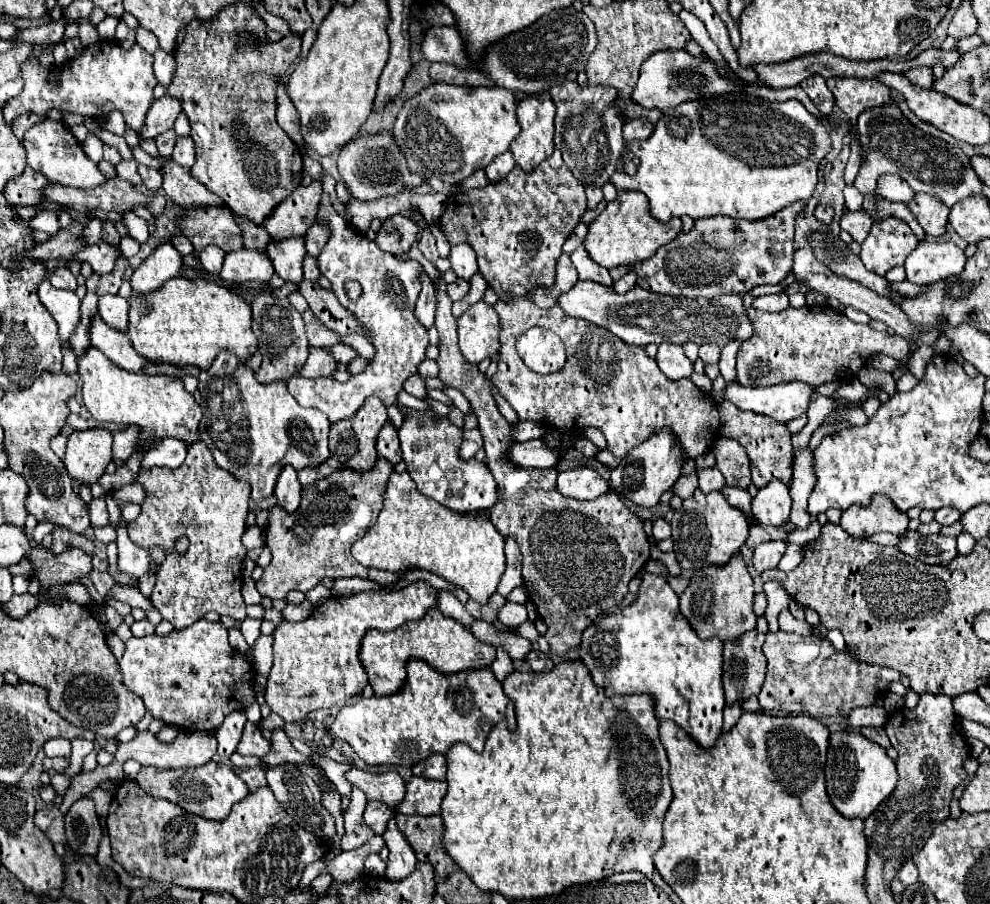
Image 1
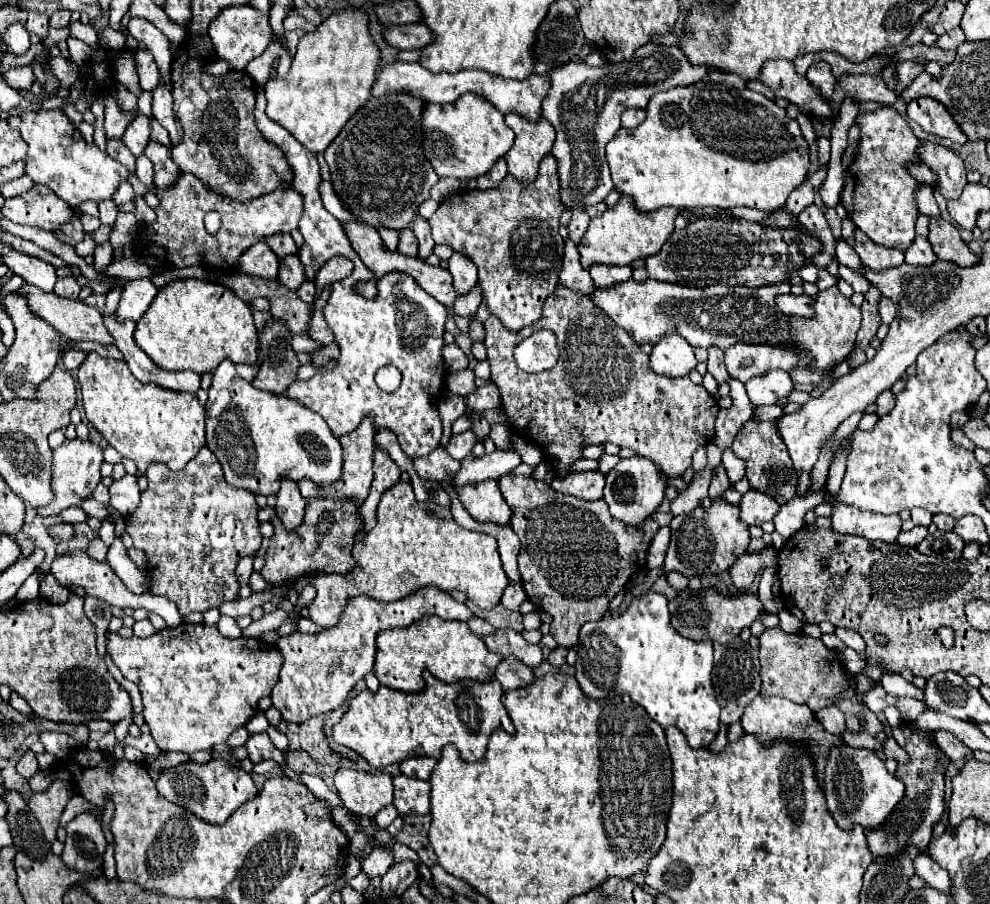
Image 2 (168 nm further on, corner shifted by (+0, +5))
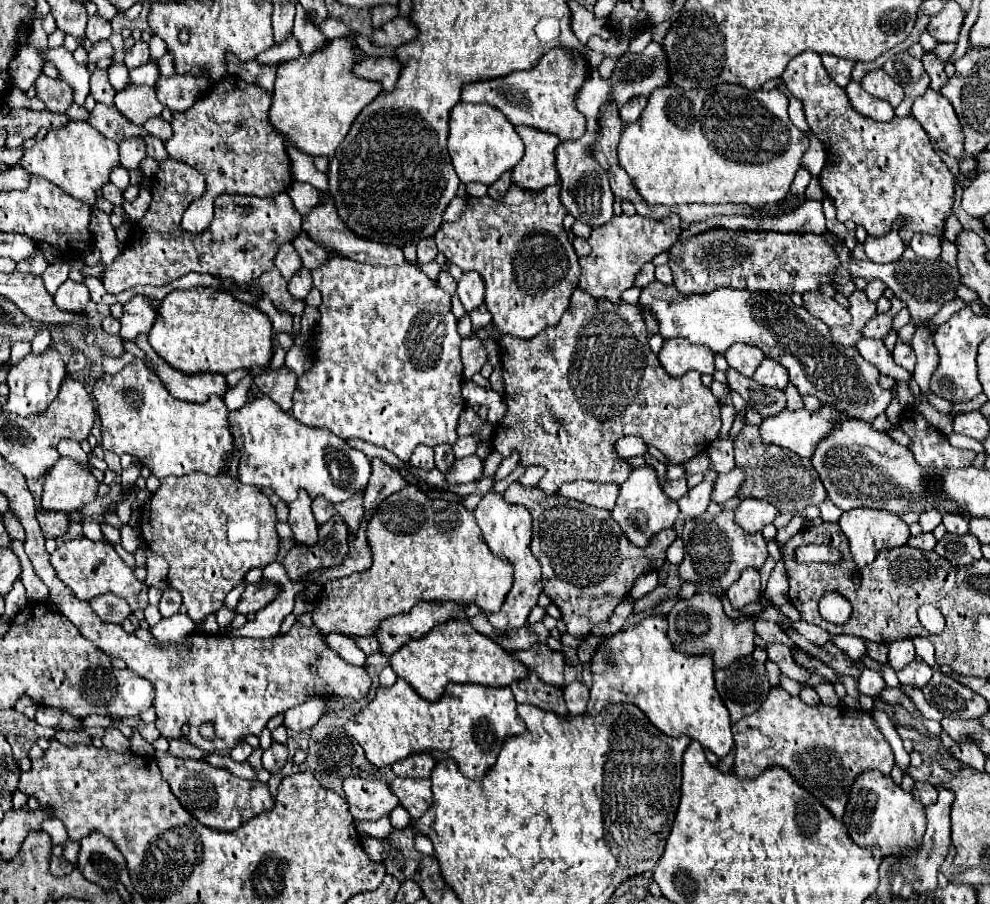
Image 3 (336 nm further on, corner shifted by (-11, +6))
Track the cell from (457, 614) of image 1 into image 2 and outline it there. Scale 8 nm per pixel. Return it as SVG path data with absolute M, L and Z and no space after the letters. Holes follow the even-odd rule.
M478 616L470 618L470 622L466 622L466 624L468 624L468 628L470 628L476 636L480 636L480 638L484 638L484 636L488 636L488 634L494 634L494 626L490 626L486 620L482 620L482 618L478 618Z

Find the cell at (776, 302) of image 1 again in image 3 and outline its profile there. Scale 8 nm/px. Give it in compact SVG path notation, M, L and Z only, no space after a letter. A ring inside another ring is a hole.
M809 291L803 293L803 307L813 315L819 317L825 325L847 325L849 313L843 305L833 301L831 297L825 297L821 291Z

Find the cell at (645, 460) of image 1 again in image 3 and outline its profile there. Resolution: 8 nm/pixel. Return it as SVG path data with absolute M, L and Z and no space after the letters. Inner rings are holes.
M643 465L633 469L633 473L629 475L629 479L619 487L619 497L617 497L617 505L613 509L613 519L621 525L621 529L625 531L625 535L629 537L629 541L633 541L639 547L645 547L647 541L659 533L665 527L673 527L677 515L679 515L679 507L673 499L669 499L659 481L657 481L657 471L651 465Z

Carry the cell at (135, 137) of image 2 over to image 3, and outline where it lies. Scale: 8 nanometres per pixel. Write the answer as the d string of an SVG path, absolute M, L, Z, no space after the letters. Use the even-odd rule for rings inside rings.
M133 137L129 141L123 141L119 145L121 151L121 167L135 169L141 165L141 161L147 157L147 145L143 137Z

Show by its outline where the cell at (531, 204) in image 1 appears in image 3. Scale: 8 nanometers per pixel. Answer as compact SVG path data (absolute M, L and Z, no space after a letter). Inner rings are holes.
M561 183L545 187L543 191L525 191L519 185L511 185L501 199L469 197L461 219L455 223L443 223L435 233L435 243L447 259L451 259L463 271L479 271L485 279L485 305L491 311L493 325L499 329L499 333L531 339L545 327L557 325L569 307L569 297L579 283L579 259L563 229L563 219L567 213L561 205L559 191Z

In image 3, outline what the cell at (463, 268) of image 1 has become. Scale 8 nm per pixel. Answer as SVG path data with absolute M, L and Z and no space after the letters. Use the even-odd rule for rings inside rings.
M465 271L459 281L457 295L459 295L465 311L473 311L483 303L485 281L481 281L481 275L477 271Z

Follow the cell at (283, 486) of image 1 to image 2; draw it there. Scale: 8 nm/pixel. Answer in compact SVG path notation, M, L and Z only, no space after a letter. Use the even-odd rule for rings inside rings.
M288 478L282 480L280 492L276 494L276 514L282 520L286 530L296 530L302 524L304 518L304 508L306 508L306 500L300 496L298 484L296 482L288 482Z

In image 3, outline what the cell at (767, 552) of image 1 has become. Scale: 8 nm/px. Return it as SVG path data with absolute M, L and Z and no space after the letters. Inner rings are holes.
M745 569L745 573L741 573L741 577L727 589L727 597L731 599L733 607L737 607L737 609L741 609L743 605L753 603L753 601L763 601L765 605L769 605L761 593L757 569Z

